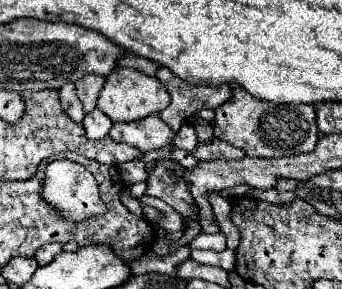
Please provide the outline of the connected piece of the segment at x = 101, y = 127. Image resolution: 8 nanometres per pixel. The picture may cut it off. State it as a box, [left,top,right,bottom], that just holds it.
[82,108,112,140]

